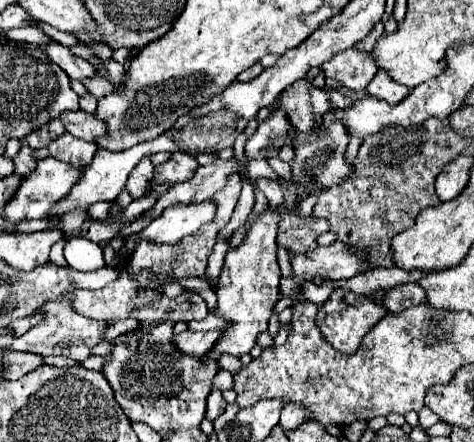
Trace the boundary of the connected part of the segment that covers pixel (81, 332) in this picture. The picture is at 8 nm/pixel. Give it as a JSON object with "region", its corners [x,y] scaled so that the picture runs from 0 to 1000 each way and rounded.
{"region":[[[135,665],[131,674],[97,683],[97,688],[89,688],[89,697],[80,697],[80,706],[89,706],[93,719],[42,765],[42,778],[46,778],[42,792],[51,792],[51,769],[55,769],[55,796],[72,796],[80,805],[139,805],[139,810],[152,810],[165,819],[173,819],[190,805],[190,787],[215,769],[215,751],[219,751],[224,733],[165,715],[148,697],[143,670],[148,665]]]}

